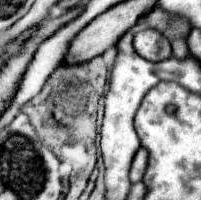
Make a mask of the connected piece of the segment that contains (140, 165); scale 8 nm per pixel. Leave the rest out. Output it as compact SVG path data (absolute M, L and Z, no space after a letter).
M140 148L138 152L136 152L136 156L134 156L134 160L132 160L132 168L130 168L130 180L132 182L138 182L138 180L142 180L142 176L144 176L144 170L146 170L146 150L144 148Z

